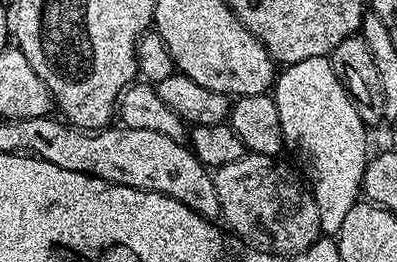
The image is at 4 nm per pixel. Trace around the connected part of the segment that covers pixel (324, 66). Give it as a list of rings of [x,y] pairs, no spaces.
[[[329,57],[308,58],[285,65],[275,79],[272,95],[277,102],[283,141],[304,162],[322,233],[337,235],[345,215],[360,198],[363,174],[370,157],[367,125],[336,78]]]

